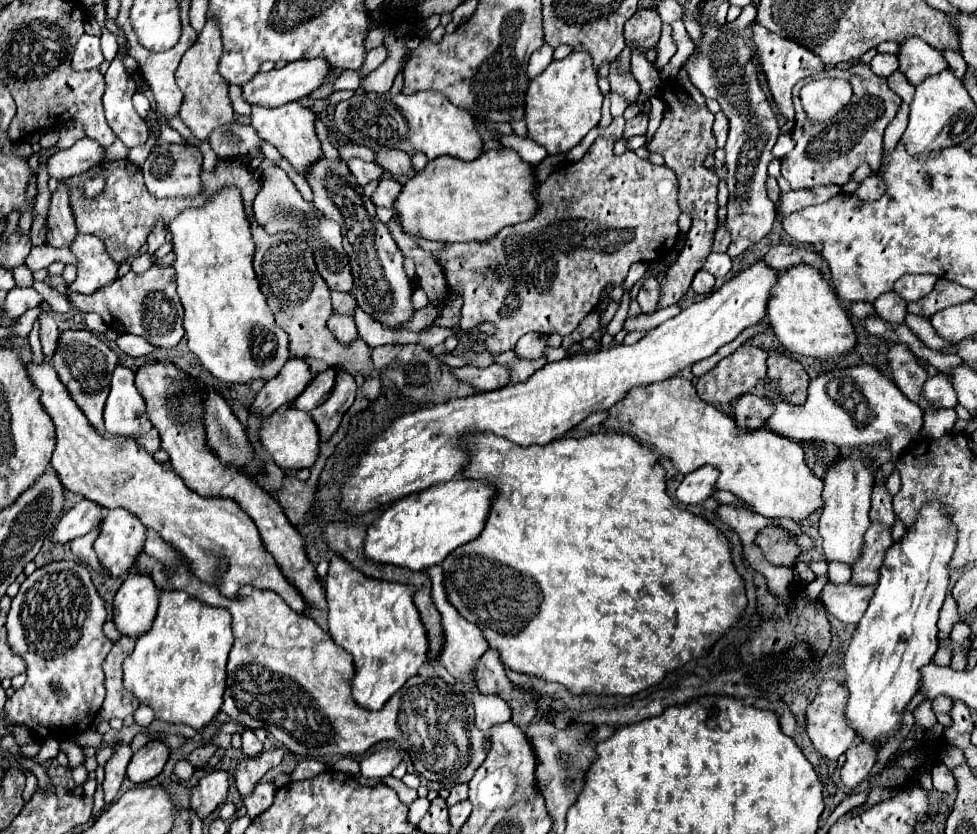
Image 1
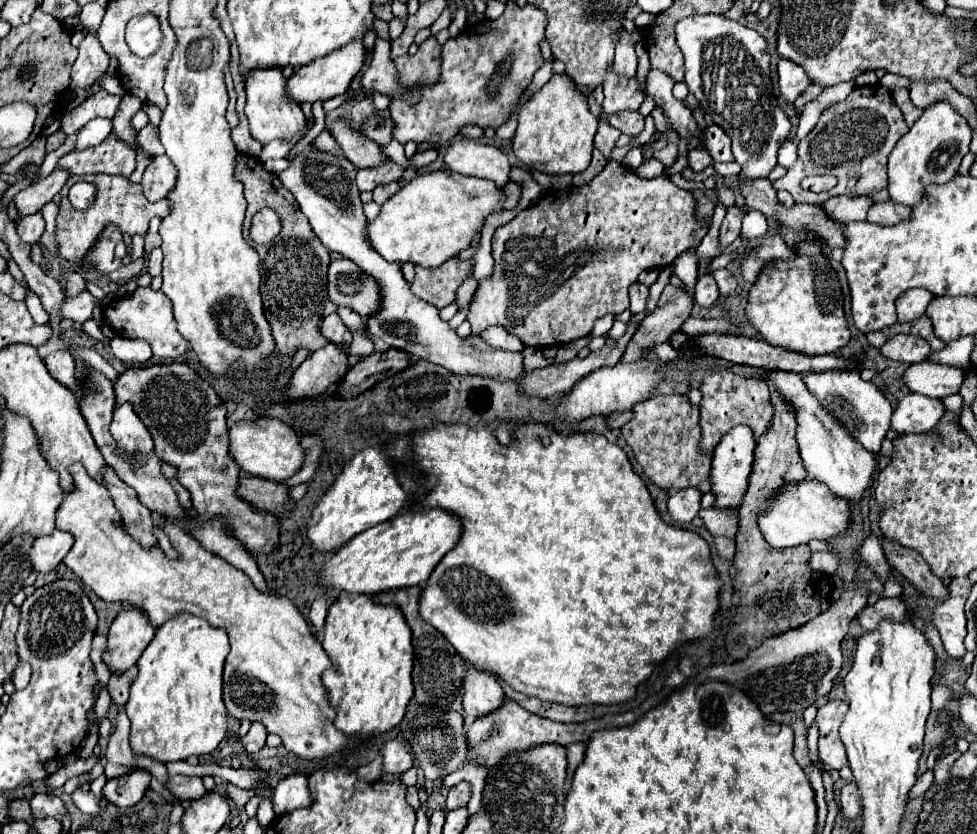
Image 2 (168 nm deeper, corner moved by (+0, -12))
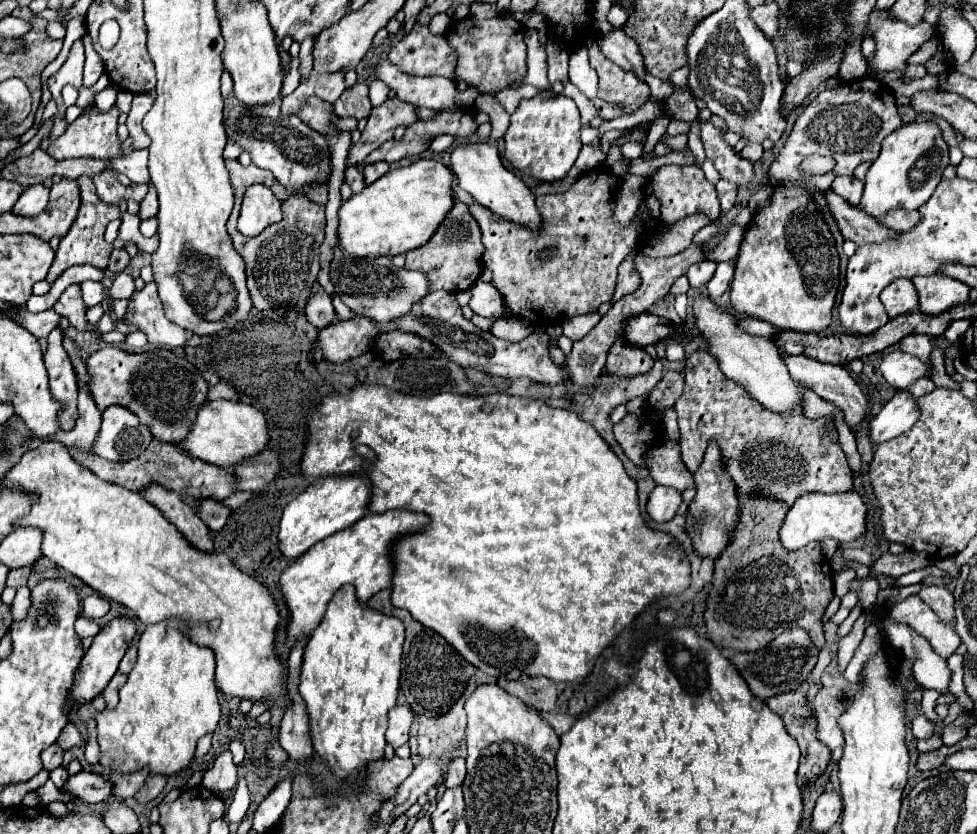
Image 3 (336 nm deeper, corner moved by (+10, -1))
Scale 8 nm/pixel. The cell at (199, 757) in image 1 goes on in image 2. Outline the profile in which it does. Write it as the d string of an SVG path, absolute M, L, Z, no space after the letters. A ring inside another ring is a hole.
M172 776L168 786L178 798L188 798L188 800L202 798L202 794L206 792L202 778L198 776Z

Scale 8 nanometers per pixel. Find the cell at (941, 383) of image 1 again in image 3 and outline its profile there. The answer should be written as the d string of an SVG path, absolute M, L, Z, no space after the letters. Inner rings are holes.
M898 391L870 421L870 443L884 443L904 431L916 421L916 399L908 391Z

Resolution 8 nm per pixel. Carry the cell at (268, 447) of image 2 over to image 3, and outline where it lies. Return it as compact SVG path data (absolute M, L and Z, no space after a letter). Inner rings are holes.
M220 399L204 401L204 405L198 409L194 425L190 427L186 439L182 439L178 447L190 457L226 469L228 465L236 465L236 461L244 461L244 457L254 457L256 453L260 453L266 447L268 439L270 435L262 411L240 401Z

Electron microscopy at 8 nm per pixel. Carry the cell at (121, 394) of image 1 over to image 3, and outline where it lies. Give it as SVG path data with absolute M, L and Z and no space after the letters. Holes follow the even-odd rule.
M108 407L102 413L102 427L94 443L98 457L108 461L136 459L152 441L152 433L140 419L122 407Z

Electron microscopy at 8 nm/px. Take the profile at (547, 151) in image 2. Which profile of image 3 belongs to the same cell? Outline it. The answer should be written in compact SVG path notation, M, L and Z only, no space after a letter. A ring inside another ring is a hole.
M542 91L532 99L522 99L512 113L510 127L504 135L504 157L514 169L540 183L560 181L568 175L582 149L580 127L580 113L570 97L552 97L552 91Z

